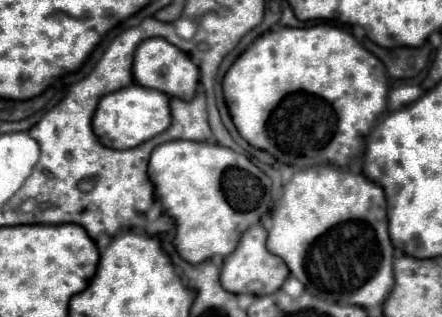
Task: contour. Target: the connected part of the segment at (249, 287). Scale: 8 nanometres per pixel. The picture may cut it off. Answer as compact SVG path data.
M255 224L241 234L237 248L225 258L223 268L221 268L221 286L225 290L229 290L233 294L263 296L263 294L275 292L283 286L285 278L289 276L289 268L279 256L271 254L265 248L265 238L267 238L267 230L263 228L263 224Z

